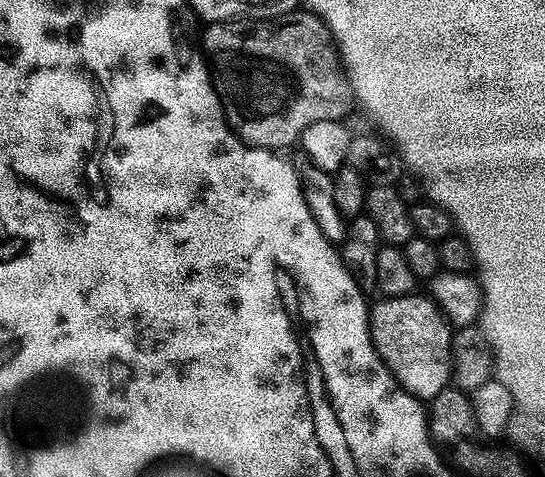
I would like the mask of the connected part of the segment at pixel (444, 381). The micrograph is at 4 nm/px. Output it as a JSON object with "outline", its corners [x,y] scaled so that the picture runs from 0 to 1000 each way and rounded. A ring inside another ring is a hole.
{"outline":[[[758,616],[752,621],[716,621],[697,625],[692,637],[681,639],[675,658],[675,690],[683,721],[690,727],[690,740],[701,751],[701,759],[719,780],[719,790],[772,843],[791,843],[807,822],[824,811],[829,792],[829,698],[815,660],[807,656],[807,644],[783,618]]]}

